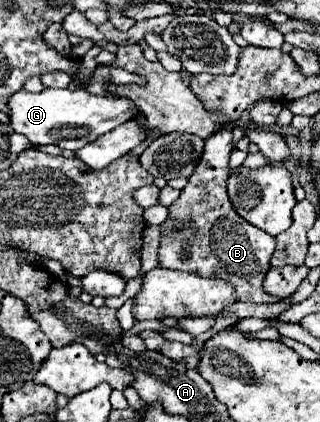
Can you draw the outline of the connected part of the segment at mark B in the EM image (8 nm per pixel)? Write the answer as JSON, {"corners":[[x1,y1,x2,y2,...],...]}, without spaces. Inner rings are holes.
{"corners":[[224,124,222,128,218,128,218,132,214,132,214,136,206,140,200,164,190,176,180,198,168,208,172,220,190,218,198,234,194,240,190,240,188,248,184,248,182,242,164,236,160,240,160,250,158,250,160,266,198,272,202,276,222,276,236,288,240,302,266,302,266,304,278,302,262,290,262,280,270,270,268,260,274,252,276,242,268,232,250,226,242,216,238,216,226,194,226,180,230,176,230,168,228,168,230,152,232,152,232,130,230,126]]}

